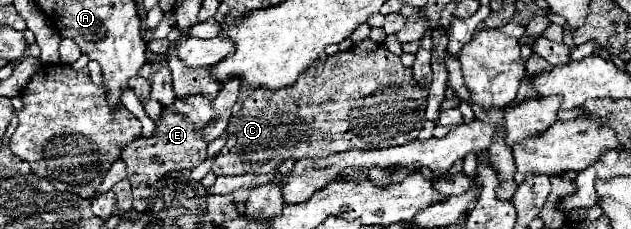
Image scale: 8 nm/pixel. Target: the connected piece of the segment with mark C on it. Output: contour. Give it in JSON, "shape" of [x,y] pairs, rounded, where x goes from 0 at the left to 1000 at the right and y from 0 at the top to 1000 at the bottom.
{"shape":[[[575,170],[569,197],[559,197],[550,223],[540,223],[534,240],[518,249],[518,266],[499,266],[490,310],[483,310],[468,371],[452,380],[452,389],[401,389],[395,406],[395,424],[382,450],[382,476],[376,502],[369,502],[363,520],[360,546],[360,624],[350,651],[350,668],[341,686],[338,703],[338,755],[341,764],[385,764],[385,755],[433,755],[442,738],[445,703],[452,694],[480,694],[480,686],[518,686],[525,668],[540,668],[550,651],[591,651],[591,642],[626,642],[626,633],[639,633],[648,624],[655,607],[661,607],[664,563],[674,537],[674,432],[677,432],[677,397],[670,397],[667,380],[661,380],[658,345],[655,345],[655,310],[651,293],[642,293],[635,275],[635,258],[629,240],[623,240],[610,197],[594,188],[591,170]]]}

